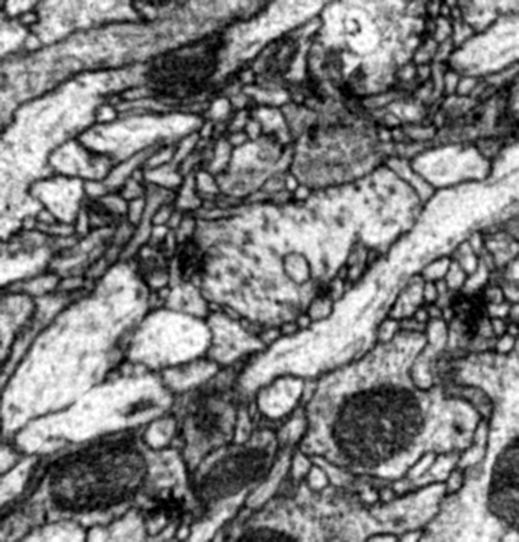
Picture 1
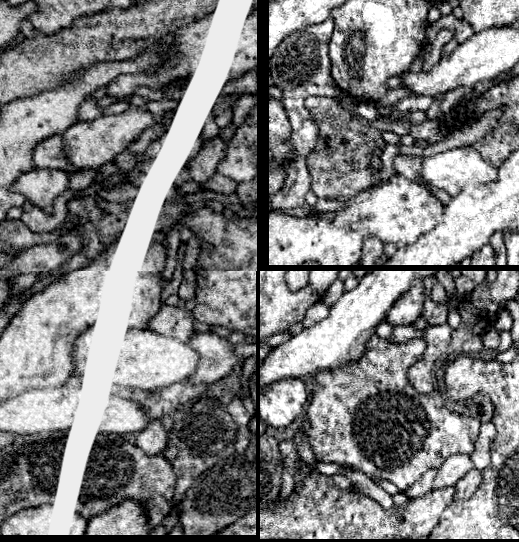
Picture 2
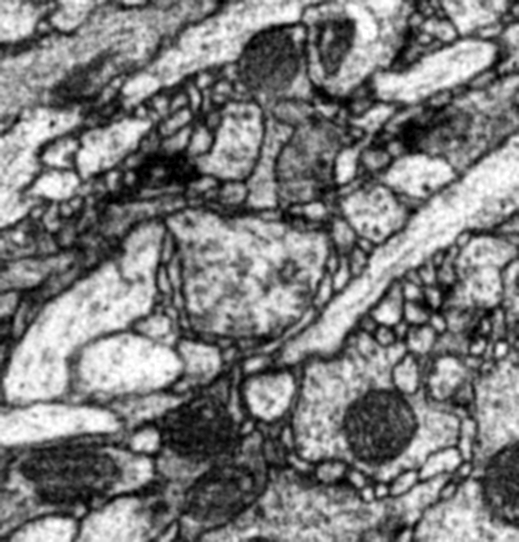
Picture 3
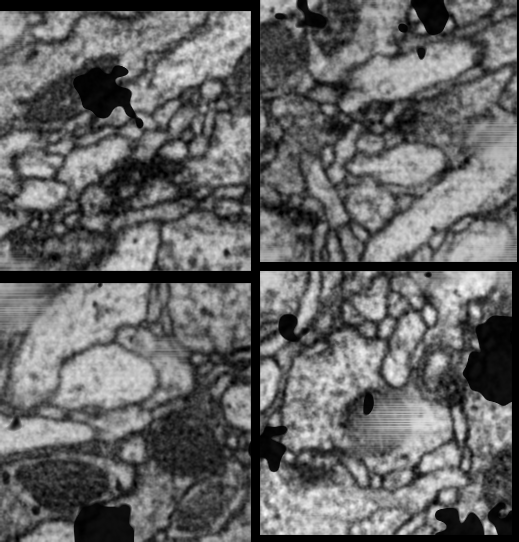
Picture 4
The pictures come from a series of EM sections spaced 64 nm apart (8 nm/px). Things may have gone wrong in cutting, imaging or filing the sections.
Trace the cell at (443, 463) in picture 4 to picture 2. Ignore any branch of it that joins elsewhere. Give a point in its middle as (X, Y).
(449, 474)

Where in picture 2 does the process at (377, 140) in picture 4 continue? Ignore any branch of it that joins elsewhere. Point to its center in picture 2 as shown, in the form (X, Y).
(408, 167)

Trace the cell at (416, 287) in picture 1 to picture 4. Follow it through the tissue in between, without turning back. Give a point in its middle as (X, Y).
(372, 304)

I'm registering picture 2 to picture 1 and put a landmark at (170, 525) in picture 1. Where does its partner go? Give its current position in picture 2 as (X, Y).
(162, 530)

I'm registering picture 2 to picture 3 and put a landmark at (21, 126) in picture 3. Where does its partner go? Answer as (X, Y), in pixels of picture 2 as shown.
(0, 124)

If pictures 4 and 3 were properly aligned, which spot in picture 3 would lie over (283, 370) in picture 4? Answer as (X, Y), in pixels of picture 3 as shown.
(295, 374)

